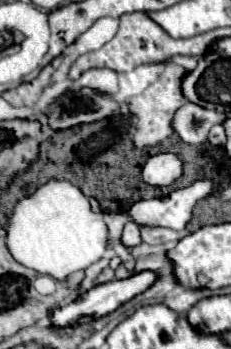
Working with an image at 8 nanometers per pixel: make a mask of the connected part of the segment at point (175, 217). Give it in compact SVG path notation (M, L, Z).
M201 179L185 189L175 189L167 197L137 201L129 209L129 217L143 227L169 227L185 231L195 203L213 193L213 183Z

